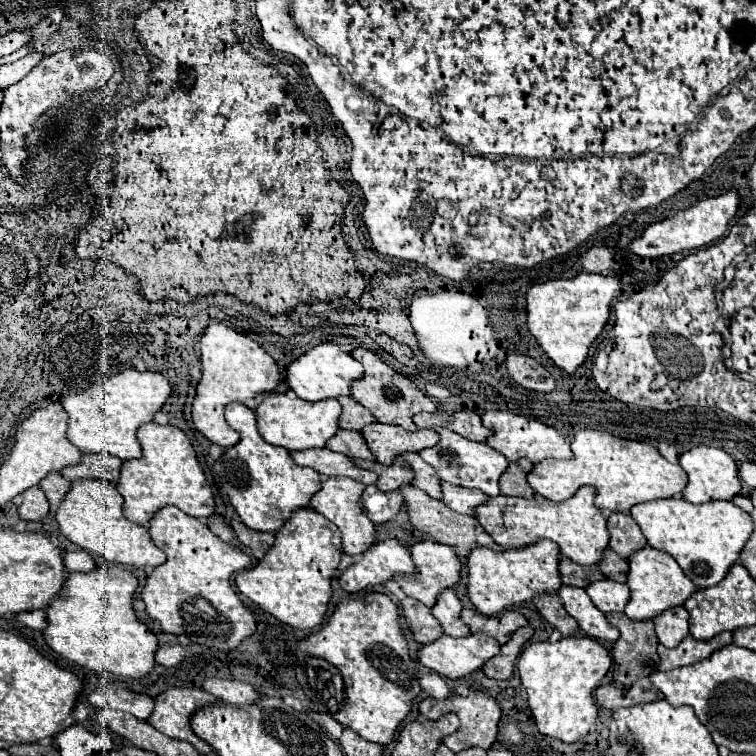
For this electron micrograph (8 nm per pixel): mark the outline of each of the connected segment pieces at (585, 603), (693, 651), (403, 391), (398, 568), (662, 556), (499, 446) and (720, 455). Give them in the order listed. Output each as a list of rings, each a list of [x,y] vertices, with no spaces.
[[[561,587],[559,597],[563,601],[565,611],[571,617],[575,617],[579,627],[589,637],[601,639],[601,641],[611,641],[611,643],[615,643],[615,639],[619,639],[619,631],[613,625],[609,625],[607,617],[593,605],[593,601],[585,593],[585,589],[581,589],[581,587]]]
[[[723,631],[721,635],[701,643],[697,639],[693,639],[691,635],[687,635],[677,647],[673,649],[667,649],[667,647],[657,647],[657,653],[659,653],[659,671],[669,671],[669,669],[675,669],[675,667],[685,667],[685,665],[693,665],[693,663],[699,663],[703,659],[707,659],[709,655],[713,655],[717,649],[729,645],[733,641],[733,635]]]
[[[359,347],[351,355],[359,363],[363,363],[363,367],[365,367],[365,379],[361,379],[361,383],[353,385],[353,399],[359,401],[365,409],[369,409],[377,417],[377,421],[389,423],[389,425],[399,425],[407,431],[417,431],[417,425],[413,423],[413,415],[417,415],[421,411],[427,411],[427,413],[437,411],[437,405],[421,389],[417,389],[417,385],[411,379],[407,379],[407,377],[399,375],[397,371],[393,371],[389,365],[385,365],[369,349]]]
[[[385,539],[369,547],[365,555],[359,555],[355,563],[341,573],[339,583],[349,593],[361,593],[415,571],[411,553],[399,541]]]
[[[645,547],[637,553],[633,553],[629,557],[629,567],[631,569],[629,569],[627,585],[631,589],[631,601],[625,607],[625,615],[629,619],[635,619],[635,621],[655,619],[663,611],[683,605],[685,599],[689,599],[697,591],[693,581],[681,571],[677,561],[673,561],[669,557],[669,553],[661,553],[653,547]]]
[[[487,411],[481,419],[483,419],[483,425],[493,431],[493,435],[487,439],[487,445],[499,451],[501,455],[505,455],[511,463],[523,457],[527,457],[533,463],[541,463],[543,459],[571,459],[573,457],[569,441],[553,427],[547,427],[535,419],[515,415],[509,411]]]
[[[699,445],[687,453],[683,453],[679,457],[679,463],[683,467],[683,471],[689,475],[689,485],[685,487],[685,495],[683,499],[689,503],[709,503],[709,501],[731,501],[733,497],[737,497],[741,493],[741,479],[739,479],[739,469],[735,459],[725,453],[723,449],[717,447],[707,447],[707,445]]]

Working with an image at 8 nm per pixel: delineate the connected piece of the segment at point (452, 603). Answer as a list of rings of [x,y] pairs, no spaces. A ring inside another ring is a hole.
[[[443,591],[441,599],[437,599],[439,603],[431,609],[431,613],[439,619],[445,635],[453,635],[453,637],[467,637],[471,635],[469,627],[461,621],[461,601],[457,599],[455,591]]]

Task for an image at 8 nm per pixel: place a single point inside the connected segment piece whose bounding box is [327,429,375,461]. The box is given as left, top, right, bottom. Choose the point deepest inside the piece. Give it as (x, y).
(350, 443)

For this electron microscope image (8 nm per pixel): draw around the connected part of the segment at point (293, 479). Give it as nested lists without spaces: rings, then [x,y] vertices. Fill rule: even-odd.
[[[229,403],[229,407],[225,407],[225,417],[227,423],[239,431],[241,441],[215,461],[215,473],[231,497],[241,521],[249,529],[277,533],[295,511],[309,507],[311,497],[321,489],[321,477],[313,469],[295,465],[289,451],[283,447],[269,445],[259,435],[255,413],[249,407],[241,403]]]

